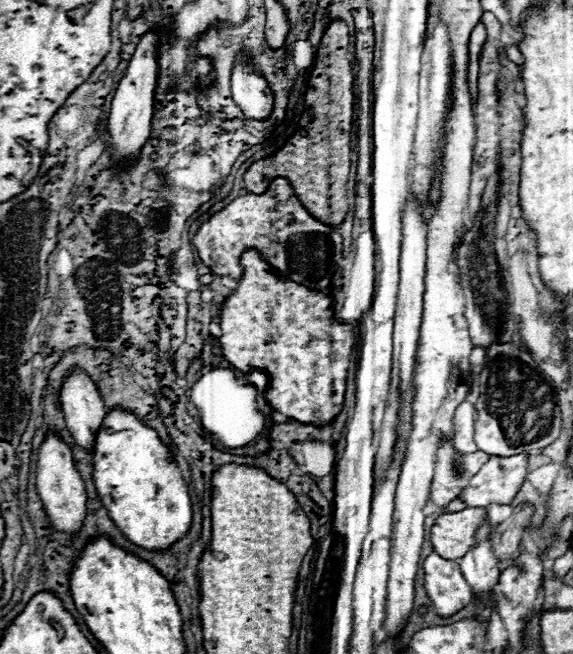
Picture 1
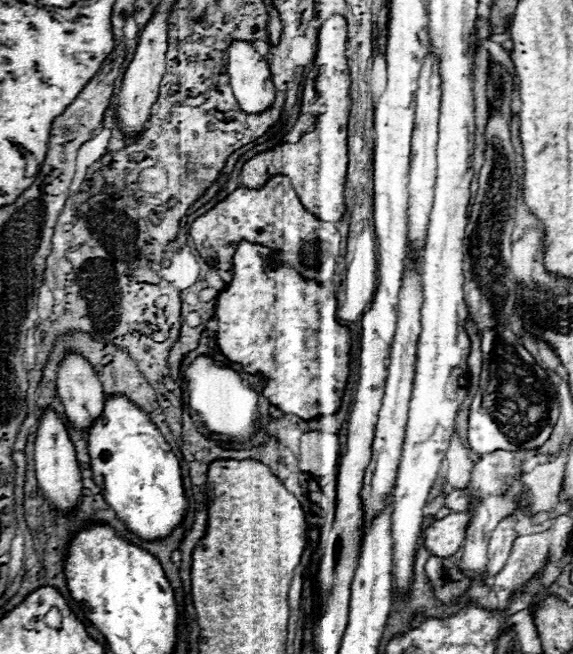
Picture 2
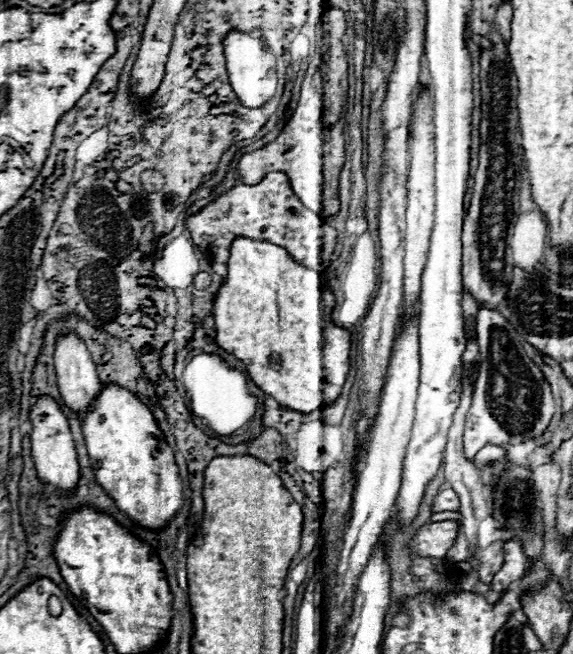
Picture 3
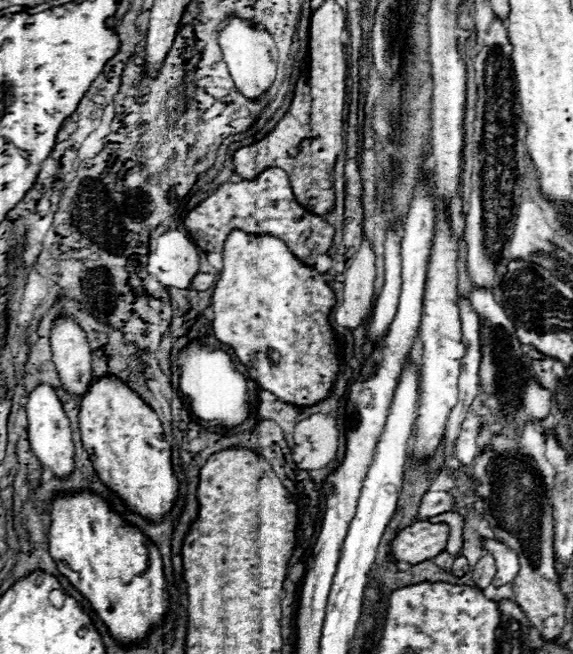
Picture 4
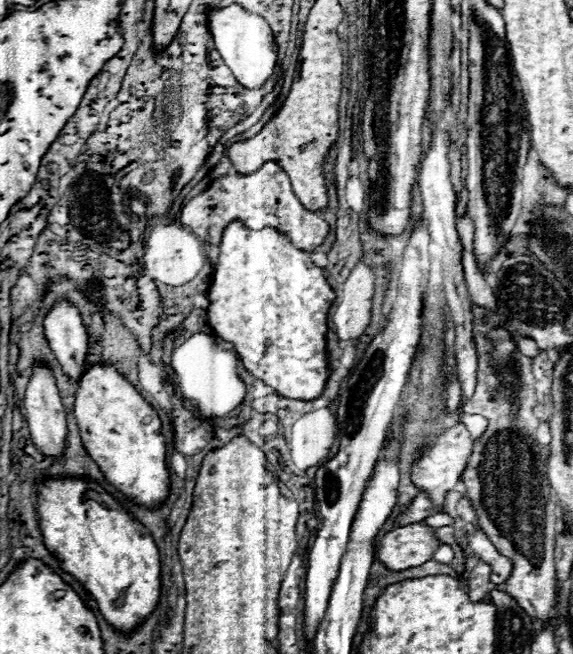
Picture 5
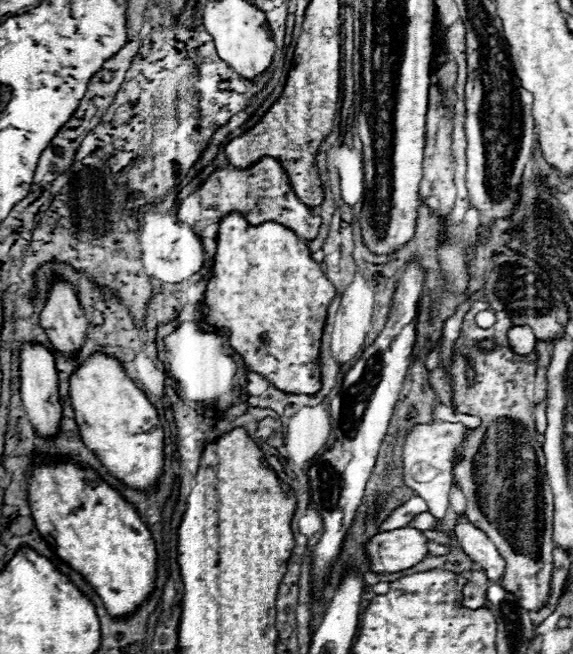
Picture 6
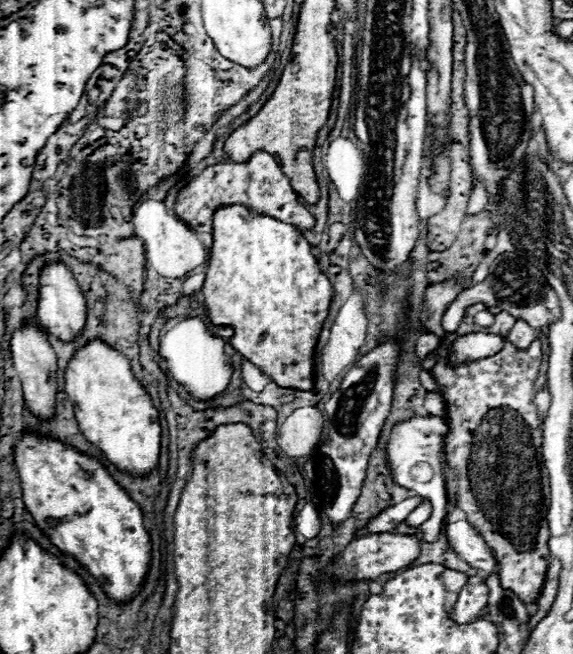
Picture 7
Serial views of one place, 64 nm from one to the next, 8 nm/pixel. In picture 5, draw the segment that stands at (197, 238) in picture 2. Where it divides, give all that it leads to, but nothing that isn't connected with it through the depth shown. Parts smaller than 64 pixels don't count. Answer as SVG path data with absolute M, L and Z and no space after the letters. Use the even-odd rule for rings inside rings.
M272 160L264 162L260 170L250 172L250 174L236 174L236 176L220 176L212 180L212 184L192 198L182 210L180 210L180 220L184 226L188 226L200 240L220 244L224 228L232 220L242 220L248 228L260 230L264 226L274 226L282 232L286 232L292 242L298 248L312 250L316 240L322 240L324 234L324 220L316 216L314 212L306 210L298 198L292 192L290 178L288 174Z

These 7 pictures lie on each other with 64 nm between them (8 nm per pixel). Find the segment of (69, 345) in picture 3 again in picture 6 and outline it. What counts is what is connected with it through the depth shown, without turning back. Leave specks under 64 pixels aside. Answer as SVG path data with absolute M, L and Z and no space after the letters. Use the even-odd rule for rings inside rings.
M54 278L40 312L40 326L48 334L50 344L62 352L74 354L84 344L88 320L70 282Z

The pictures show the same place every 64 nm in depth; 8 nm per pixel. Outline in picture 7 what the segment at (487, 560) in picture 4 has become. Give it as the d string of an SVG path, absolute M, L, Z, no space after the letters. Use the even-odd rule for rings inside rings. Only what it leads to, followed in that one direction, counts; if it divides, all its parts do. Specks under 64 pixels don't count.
M470 576L462 592L458 594L458 600L450 612L450 620L456 624L472 624L482 616L486 604L488 604L489 590L484 584L484 578Z

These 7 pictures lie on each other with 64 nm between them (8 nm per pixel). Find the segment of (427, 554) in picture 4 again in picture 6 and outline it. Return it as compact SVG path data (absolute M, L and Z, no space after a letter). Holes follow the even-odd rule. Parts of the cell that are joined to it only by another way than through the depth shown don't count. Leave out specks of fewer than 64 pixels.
M398 528L390 532L380 532L366 540L364 554L370 572L386 574L412 568L428 554L428 538L412 528Z

